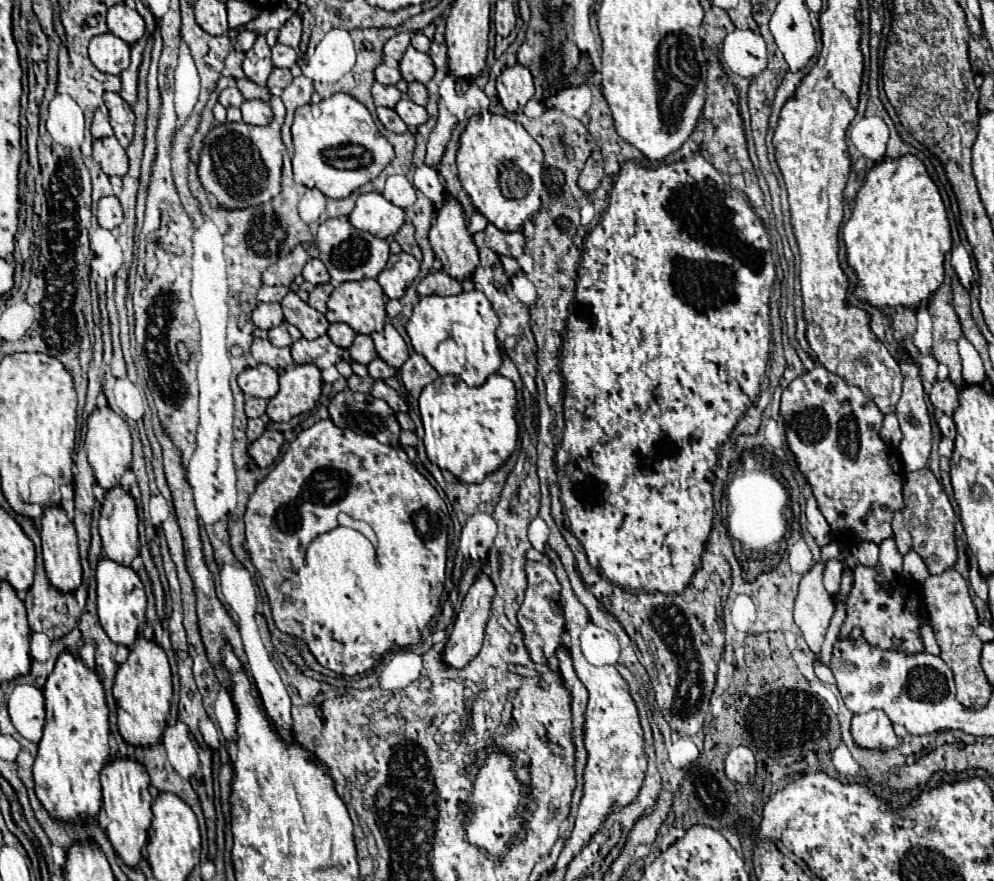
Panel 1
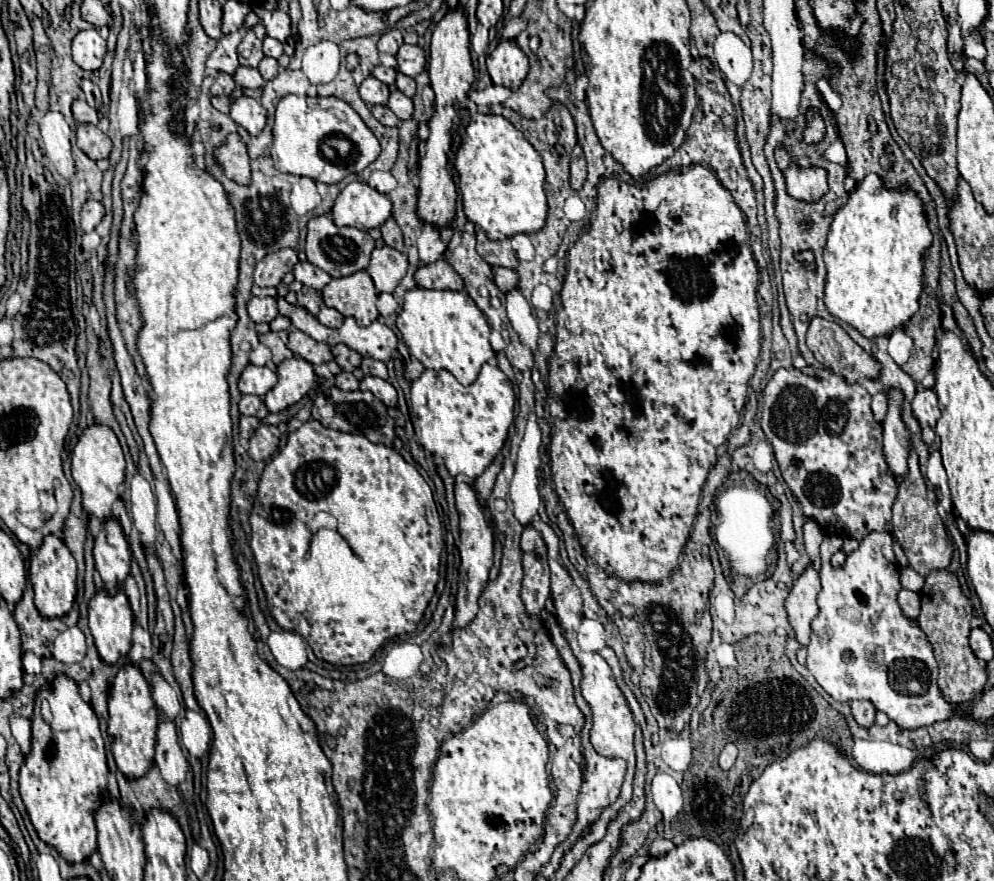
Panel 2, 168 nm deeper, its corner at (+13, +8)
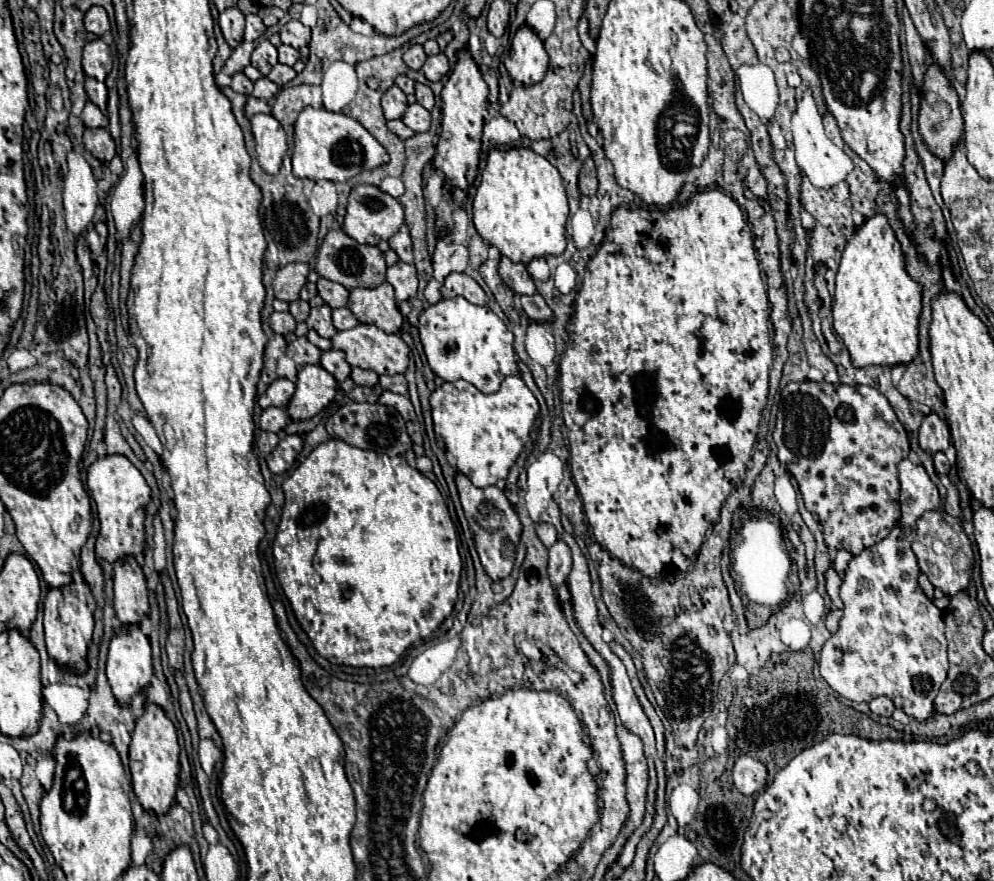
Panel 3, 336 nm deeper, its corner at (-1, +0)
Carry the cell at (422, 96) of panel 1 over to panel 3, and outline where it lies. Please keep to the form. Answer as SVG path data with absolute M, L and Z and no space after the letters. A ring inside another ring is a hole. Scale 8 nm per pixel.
M415 84L415 98L417 98L417 102L419 102L423 108L427 108L427 110L431 110L433 104L435 104L435 98L433 98L431 88L425 86L425 84Z

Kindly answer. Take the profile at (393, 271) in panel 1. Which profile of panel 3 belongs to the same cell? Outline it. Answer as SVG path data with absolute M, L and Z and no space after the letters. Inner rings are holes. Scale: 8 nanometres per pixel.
M397 262L387 268L387 282L395 288L395 300L403 302L417 294L417 270L413 264Z

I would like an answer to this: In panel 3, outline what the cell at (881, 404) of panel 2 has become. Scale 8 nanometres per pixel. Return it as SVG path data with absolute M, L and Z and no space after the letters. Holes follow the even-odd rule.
M925 512L917 520L917 528L919 530L917 530L917 540L913 542L913 552L919 558L921 572L931 580L931 584L935 588L941 588L945 592L948 600L933 601L940 610L945 610L949 606L951 598L957 592L967 590L967 586L969 586L971 570L975 564L971 542L967 538L961 522L953 516L949 516L947 512Z

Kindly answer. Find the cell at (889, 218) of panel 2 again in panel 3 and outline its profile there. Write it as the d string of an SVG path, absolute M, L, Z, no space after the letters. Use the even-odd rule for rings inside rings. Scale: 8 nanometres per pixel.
M875 214L847 242L837 278L835 278L835 300L833 300L833 328L841 336L843 344L851 354L855 368L865 366L897 366L909 364L917 354L919 344L919 314L921 314L921 286L911 280L905 272L905 260L901 246L883 214Z

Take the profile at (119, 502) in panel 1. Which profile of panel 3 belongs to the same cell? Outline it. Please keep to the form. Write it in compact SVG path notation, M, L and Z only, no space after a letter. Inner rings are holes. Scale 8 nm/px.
M127 556L115 562L115 614L123 626L141 624L141 620L149 614L147 602L147 586L145 576L135 558Z

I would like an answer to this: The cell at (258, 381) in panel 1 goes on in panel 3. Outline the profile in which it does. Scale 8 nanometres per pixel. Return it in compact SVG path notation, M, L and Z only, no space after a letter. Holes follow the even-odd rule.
M277 378L263 396L259 396L259 406L261 408L269 408L269 406L277 406L277 408L285 408L291 400L295 392L295 384L289 382L287 378Z

